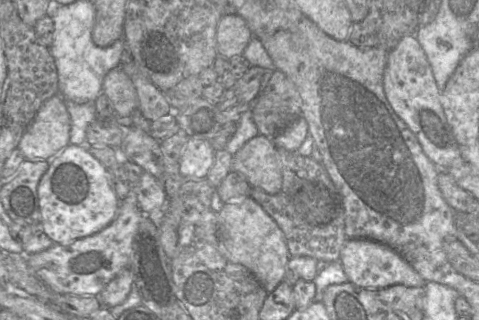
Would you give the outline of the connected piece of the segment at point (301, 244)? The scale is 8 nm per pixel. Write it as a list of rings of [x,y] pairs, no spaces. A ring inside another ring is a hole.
[[[276,148],[280,163],[282,186],[277,194],[251,187],[250,197],[276,222],[283,232],[291,257],[311,257],[325,263],[338,262],[340,252],[348,241],[344,227],[342,195],[322,163]]]

